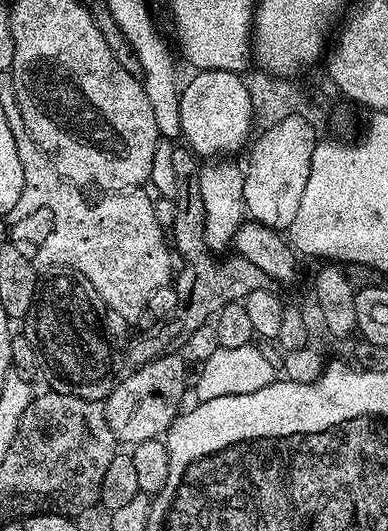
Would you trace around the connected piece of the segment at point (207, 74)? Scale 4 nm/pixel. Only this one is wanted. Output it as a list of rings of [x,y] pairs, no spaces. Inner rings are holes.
[[[202,69],[192,75],[194,77],[180,90],[178,99],[180,136],[189,140],[188,148],[198,158],[217,159],[220,153],[235,152],[245,140],[250,140],[249,132],[255,126],[251,95],[244,76],[231,70],[211,69]]]

